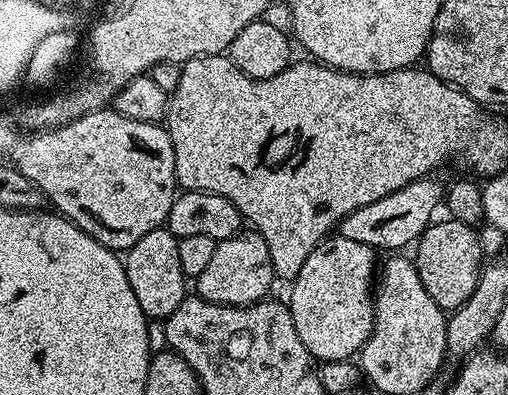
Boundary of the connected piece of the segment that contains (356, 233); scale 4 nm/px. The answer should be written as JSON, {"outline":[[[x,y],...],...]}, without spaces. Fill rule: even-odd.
{"outline":[[[436,178],[412,180],[402,190],[394,190],[394,194],[386,194],[386,198],[378,198],[378,202],[370,202],[370,206],[362,206],[340,219],[338,234],[342,238],[350,238],[353,242],[362,242],[377,250],[404,250],[404,247],[415,245],[421,234],[433,223],[437,215],[436,207],[441,207],[445,185],[439,184]]]}

